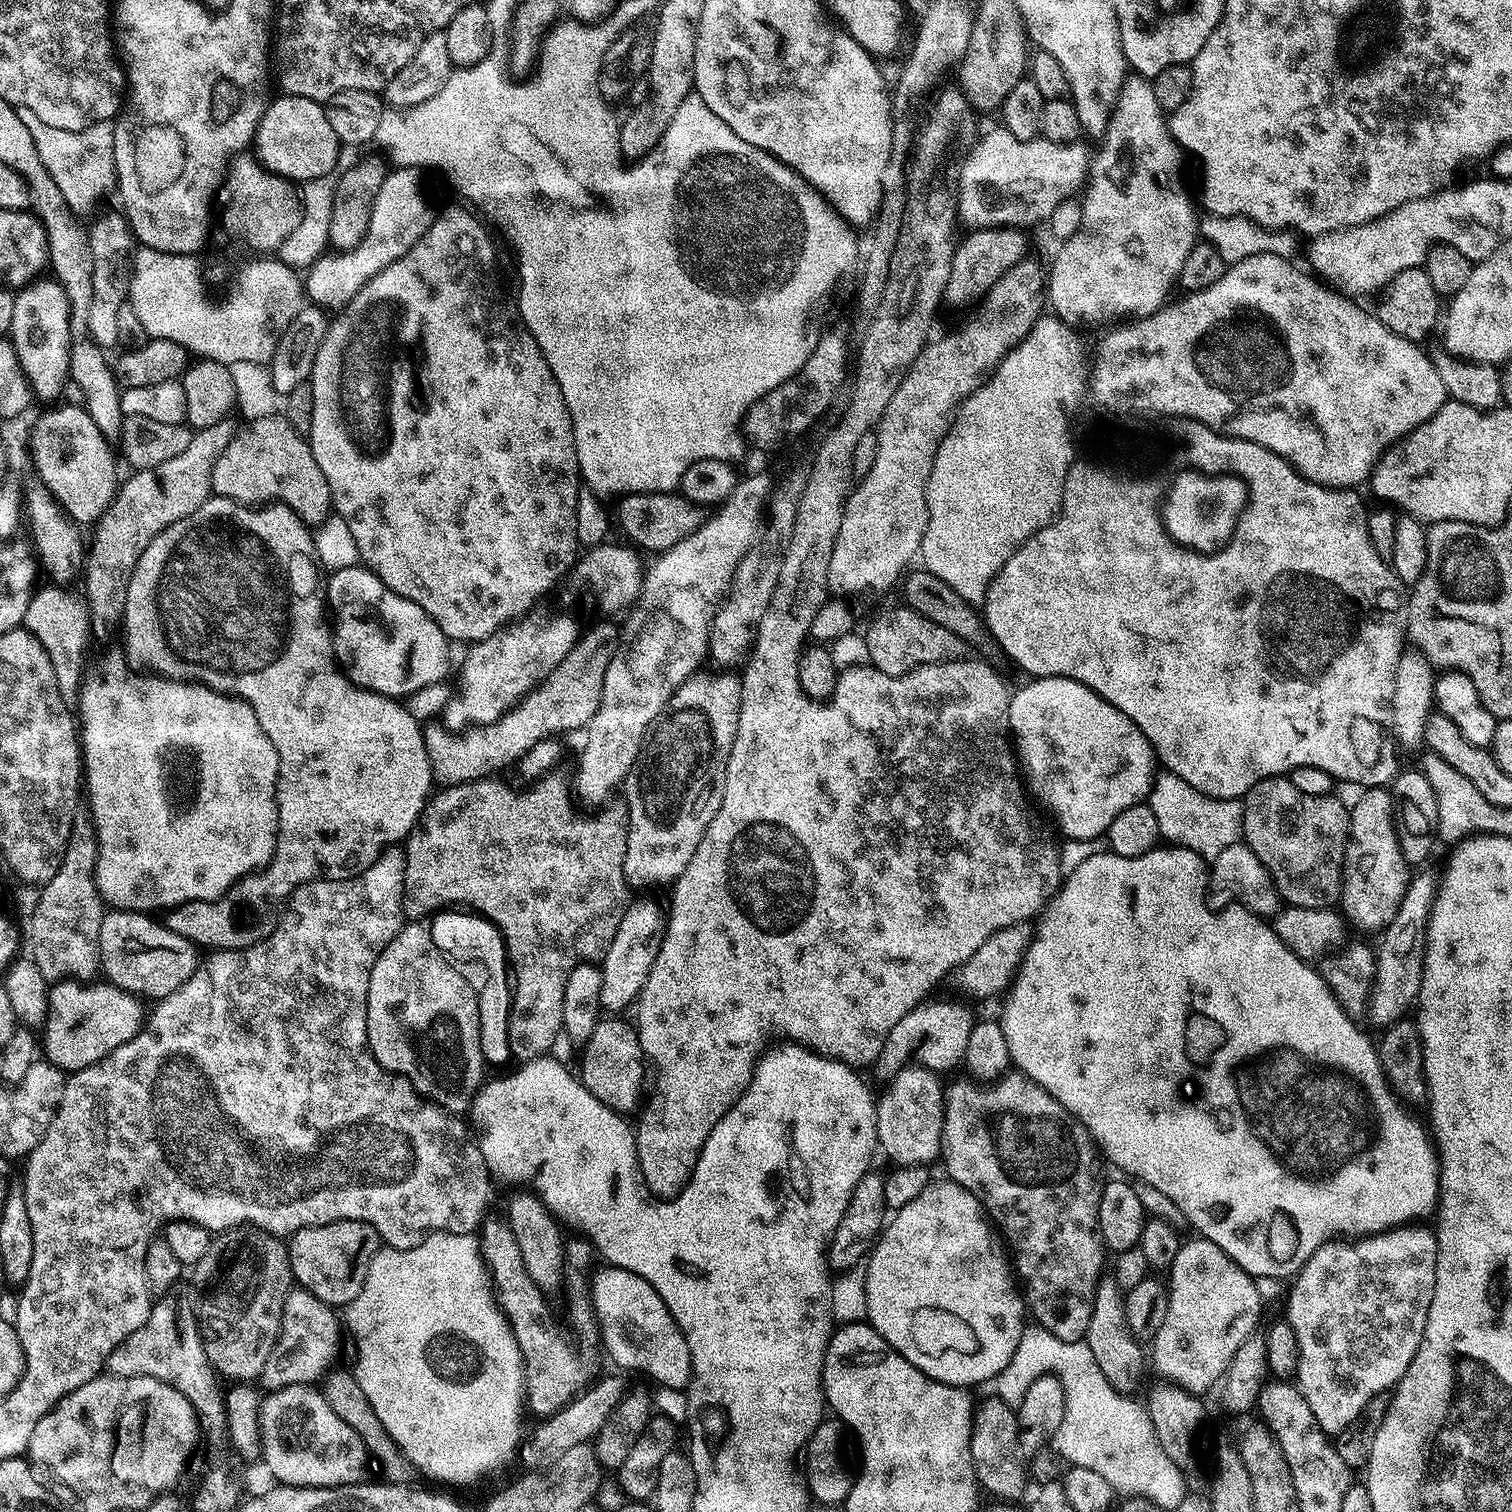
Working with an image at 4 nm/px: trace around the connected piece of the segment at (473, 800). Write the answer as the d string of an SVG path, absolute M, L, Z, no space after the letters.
M545 775L535 783L537 785L534 788L526 792L508 792L507 786L499 784L496 778L472 780L469 784L441 787L429 799L423 814L420 815L420 821L416 823L416 827L412 829L407 840L402 844L404 861L406 862L404 914L408 920L422 920L447 909L449 906L463 906L465 909L483 916L485 920L489 920L500 932L500 937L504 940L506 960L510 965L510 976L514 981L514 999L508 1009L508 1041L512 1051L511 1059L516 1062L539 1060L541 1056L547 1056L553 1051L551 1048L555 1046L556 1039L561 1039L564 1030L562 997L566 990L566 978L570 978L570 970L574 970L577 963L590 962L595 958L603 957L610 942L614 942L614 934L618 934L618 922L622 922L622 914L628 909L630 903L628 879L624 877L629 809L616 804L617 802L612 802L603 807L598 816L584 820L578 816L572 816L571 802L573 797L570 795L569 781L567 784L562 777L556 775Z

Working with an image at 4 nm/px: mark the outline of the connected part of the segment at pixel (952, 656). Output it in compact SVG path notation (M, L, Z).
M907 606L884 612L863 633L868 650L868 664L882 670L882 674L901 676L923 664L941 664L943 660L962 660L969 655L969 641L930 622L930 618L918 615Z

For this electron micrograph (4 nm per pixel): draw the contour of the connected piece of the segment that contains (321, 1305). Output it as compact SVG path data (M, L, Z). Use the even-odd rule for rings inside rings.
M293 1287L282 1314L280 1337L270 1358L266 1358L264 1373L258 1378L261 1389L275 1390L295 1384L315 1385L325 1375L340 1350L340 1332L342 1336L341 1321L337 1313L335 1316L332 1312L335 1312L333 1305L322 1302L304 1288Z

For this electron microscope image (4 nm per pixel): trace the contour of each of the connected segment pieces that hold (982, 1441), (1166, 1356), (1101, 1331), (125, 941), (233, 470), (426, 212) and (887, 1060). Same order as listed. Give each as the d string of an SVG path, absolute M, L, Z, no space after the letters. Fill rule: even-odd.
M996 1395L979 1401L972 1420L972 1465L976 1471L976 1483L989 1492L989 1497L1000 1502L1020 1502L1025 1499L1030 1483L1026 1467L1026 1452L1020 1447L1020 1422L1013 1405L1002 1402Z
M1195 1238L1196 1240L1185 1239L1180 1245L1180 1249L1176 1254L1170 1267L1167 1269L1166 1283L1168 1285L1168 1309L1166 1310L1166 1322L1162 1322L1162 1326L1156 1332L1155 1336L1151 1337L1150 1344L1152 1344L1152 1352L1150 1348L1150 1364L1158 1368L1165 1376L1167 1381L1173 1384L1179 1384L1187 1392L1195 1392L1197 1394L1204 1394L1207 1388L1212 1388L1221 1383L1222 1377L1230 1366L1231 1359L1237 1353L1238 1348L1243 1343L1253 1339L1256 1328L1256 1323L1260 1320L1260 1292L1256 1289L1257 1281L1246 1270L1242 1270L1242 1266L1238 1266L1233 1262L1229 1256L1222 1251L1218 1246L1214 1246L1214 1242L1205 1240L1203 1238Z
M1101 1275L1094 1290L1094 1310L1090 1314L1086 1342L1090 1346L1090 1354L1094 1354L1094 1362L1098 1362L1098 1370L1102 1370L1102 1374L1106 1374L1109 1382L1120 1392L1132 1394L1135 1393L1144 1364L1146 1368L1146 1352L1140 1349L1141 1341L1126 1322L1125 1295L1125 1289L1120 1287L1114 1275Z
M108 910L102 918L100 931L100 967L107 983L113 984L124 992L131 992L141 998L153 996L153 1001L159 1002L164 997L174 994L178 986L185 984L194 974L196 968L202 964L201 953L196 945L190 943L182 934L174 934L159 919L151 920L151 915L143 912L130 912L127 910Z
M282 414L260 416L237 431L230 446L226 446L218 462L214 462L212 491L215 495L236 500L245 506L268 506L273 502L279 502L289 508L307 526L319 526L334 512L330 486L318 462L314 462L312 445L301 433L294 430L294 426L290 426L290 422Z
M397 167L389 171L386 182L382 182L382 190L378 190L378 198L374 198L374 210L362 240L353 248L329 251L307 269L302 280L303 290L315 307L321 310L343 309L354 298L354 294L358 294L366 282L370 282L370 278L390 266L390 262L402 258L402 254L406 254L406 250L410 250L410 246L414 246L414 242L426 234L432 225L434 208L428 205L420 189L420 176L421 173L415 168Z
M929 999L920 1004L906 1018L898 1021L898 1026L890 1030L886 1042L880 1051L879 1063L885 1064L889 1070L895 1070L907 1065L915 1057L925 1068L941 1070L952 1068L961 1063L966 1054L966 1042L970 1038L970 1030L974 1023L973 1009L959 1004L956 1000ZM916 1055L916 1056L912 1056ZM912 1056L912 1057L911 1057Z

